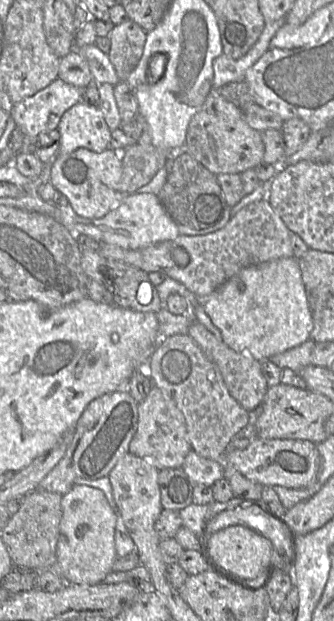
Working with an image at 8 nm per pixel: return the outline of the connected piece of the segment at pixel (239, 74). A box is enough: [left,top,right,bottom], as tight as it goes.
[213,17,286,89]

